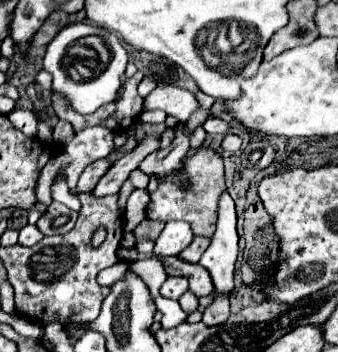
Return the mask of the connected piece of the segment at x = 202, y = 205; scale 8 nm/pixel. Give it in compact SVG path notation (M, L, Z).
M199 148L193 156L185 160L185 174L189 178L189 188L181 188L175 184L175 180L165 180L159 184L157 192L151 194L151 204L147 208L149 220L185 220L191 224L195 236L211 238L215 232L215 208L219 202L219 196L225 190L225 178L223 178L223 158L213 152L211 148Z

